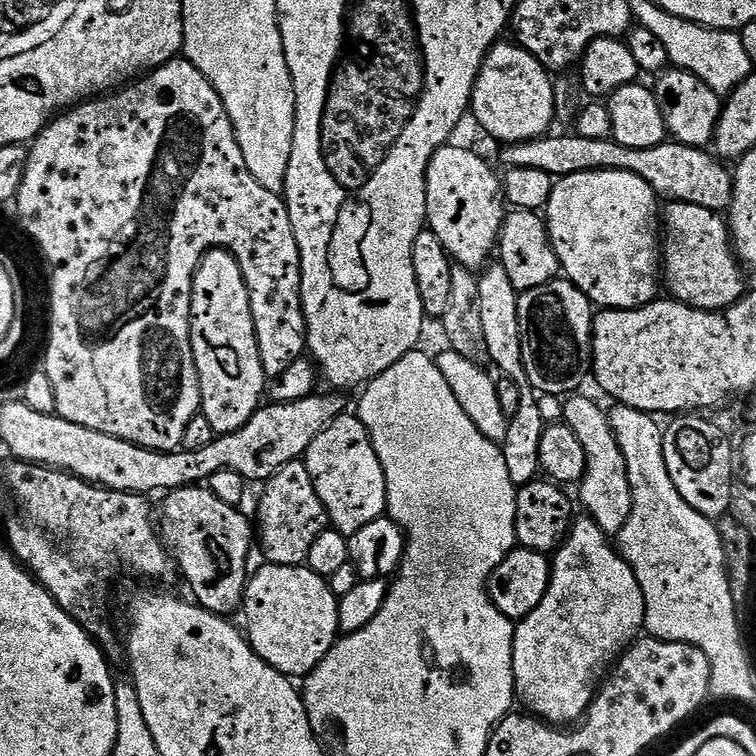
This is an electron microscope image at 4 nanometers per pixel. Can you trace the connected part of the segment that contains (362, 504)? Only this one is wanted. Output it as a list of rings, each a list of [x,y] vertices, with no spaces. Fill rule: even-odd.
[[[345,414],[329,422],[318,438],[310,442],[302,459],[310,470],[314,490],[318,490],[318,498],[328,515],[328,523],[335,531],[350,537],[362,530],[366,522],[374,522],[385,515],[388,507],[386,474],[359,415]]]

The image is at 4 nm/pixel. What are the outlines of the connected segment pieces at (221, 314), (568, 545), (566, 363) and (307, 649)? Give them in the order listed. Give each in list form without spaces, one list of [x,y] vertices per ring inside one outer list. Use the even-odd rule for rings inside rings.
[[[214,248],[200,261],[195,276],[192,277],[192,353],[196,363],[196,373],[200,379],[200,412],[210,422],[217,434],[236,432],[261,407],[260,395],[266,392],[264,357],[256,337],[254,318],[250,310],[248,287],[242,278],[242,270],[232,253]]]
[[[592,518],[585,519],[577,519],[573,523],[572,531],[556,549],[551,561],[552,581],[546,598],[542,598],[542,602],[525,620],[515,625],[516,637],[512,643],[517,697],[521,701],[524,699],[541,721],[552,726],[575,725],[587,713],[597,687],[595,672],[607,660],[615,661],[621,649],[637,639],[636,631],[644,628],[644,599],[632,567],[613,545],[612,548],[608,545],[609,537],[597,522]]]
[[[557,278],[529,292],[519,293],[517,318],[520,327],[522,362],[530,386],[537,394],[567,397],[575,393],[580,376],[588,376],[592,355],[594,305],[571,280]]]
[[[261,563],[261,568],[248,577],[248,589],[244,591],[242,617],[248,623],[246,639],[253,650],[263,658],[270,667],[289,678],[307,677],[336,645],[340,623],[338,622],[339,599],[332,592],[331,583],[325,577],[314,574],[306,566],[282,566],[281,564]]]

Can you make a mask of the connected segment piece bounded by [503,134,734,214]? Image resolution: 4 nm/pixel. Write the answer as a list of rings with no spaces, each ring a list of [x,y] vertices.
[[[545,134],[538,140],[525,140],[522,144],[509,144],[503,149],[508,168],[546,170],[553,178],[573,176],[579,172],[632,172],[642,178],[656,192],[657,197],[677,204],[693,204],[717,214],[724,214],[732,206],[734,176],[711,151],[691,148],[685,144],[665,142],[657,148],[624,148],[609,138],[591,140],[575,134],[552,136]]]

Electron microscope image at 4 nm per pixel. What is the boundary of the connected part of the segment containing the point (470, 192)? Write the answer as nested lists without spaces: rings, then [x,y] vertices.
[[[452,147],[440,148],[428,164],[426,224],[459,267],[461,264],[464,268],[480,270],[489,263],[488,255],[497,251],[500,227],[504,225],[506,201],[502,180],[478,153]]]

